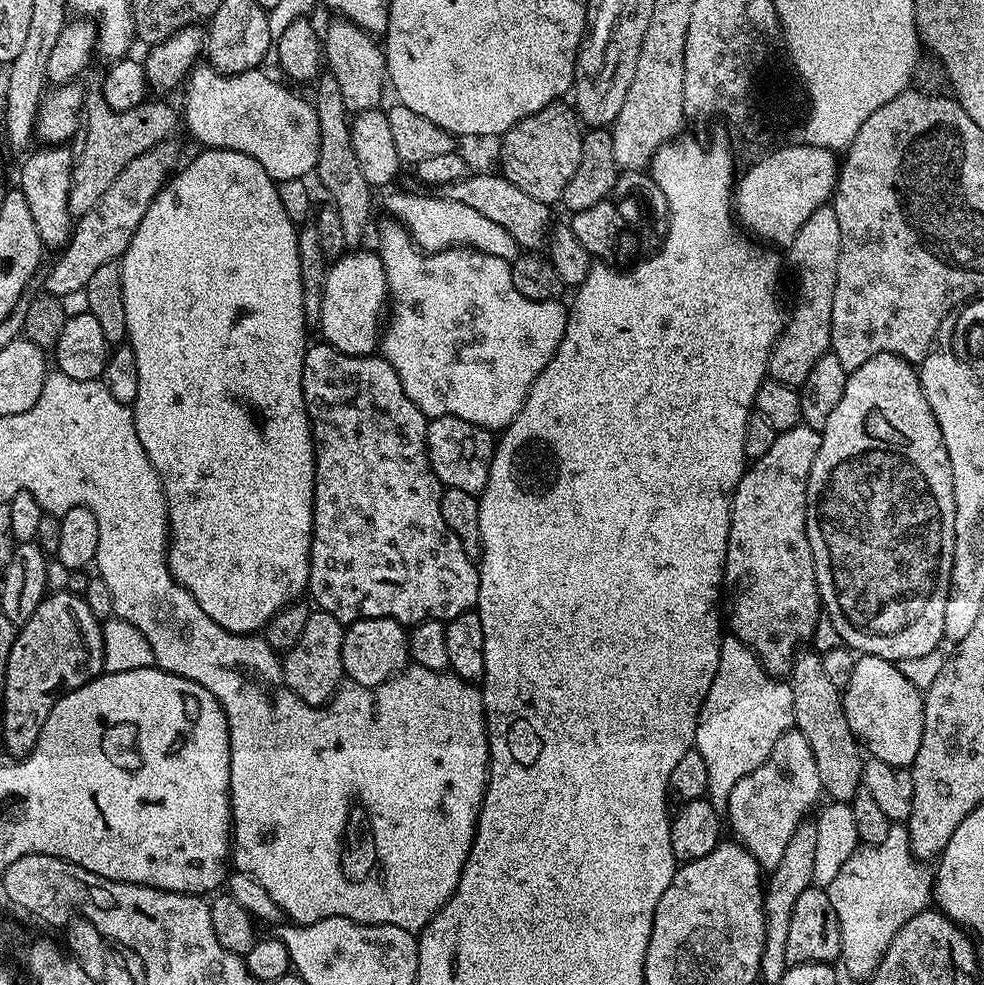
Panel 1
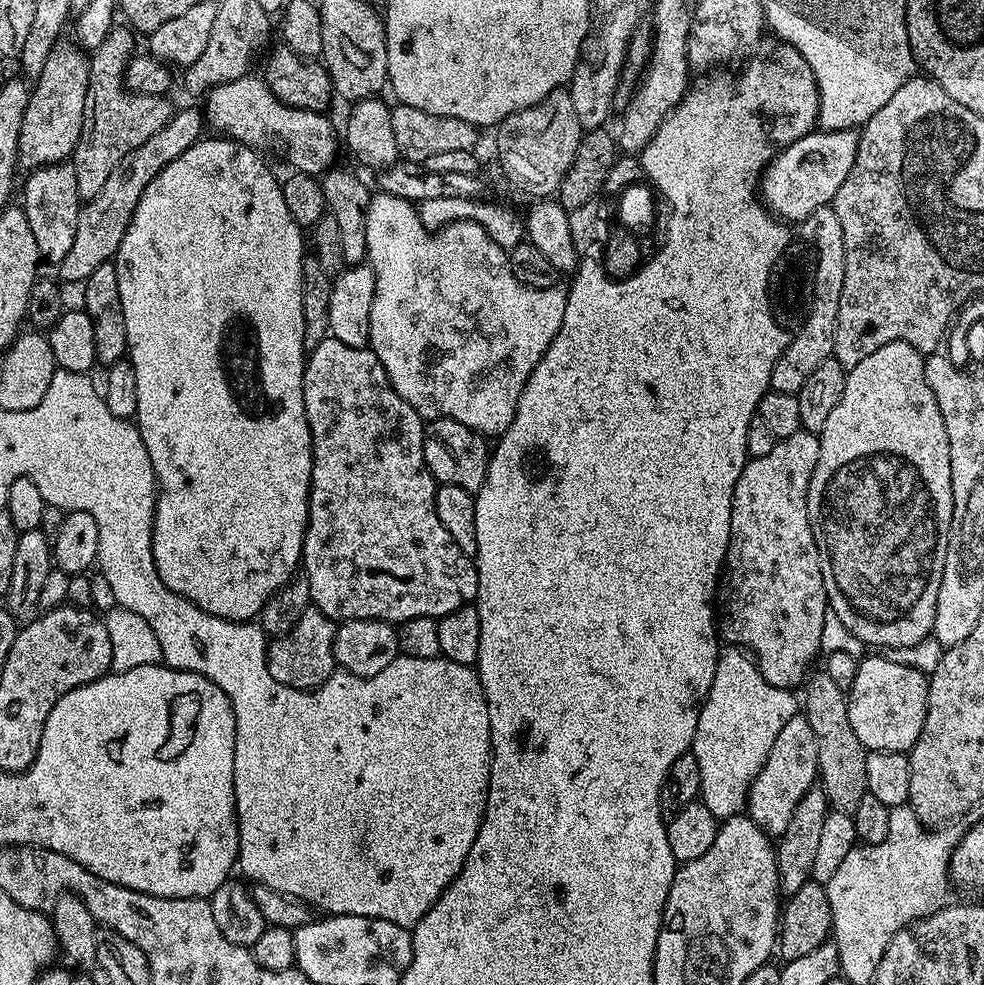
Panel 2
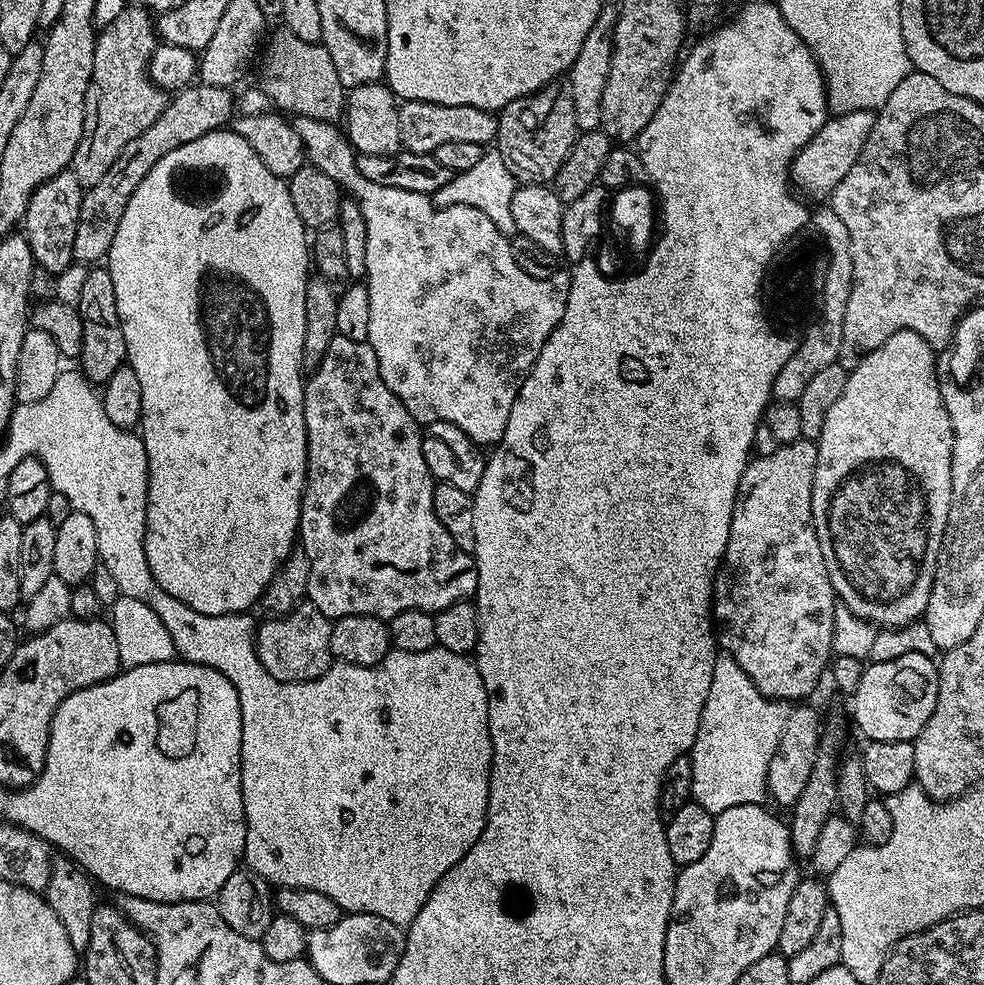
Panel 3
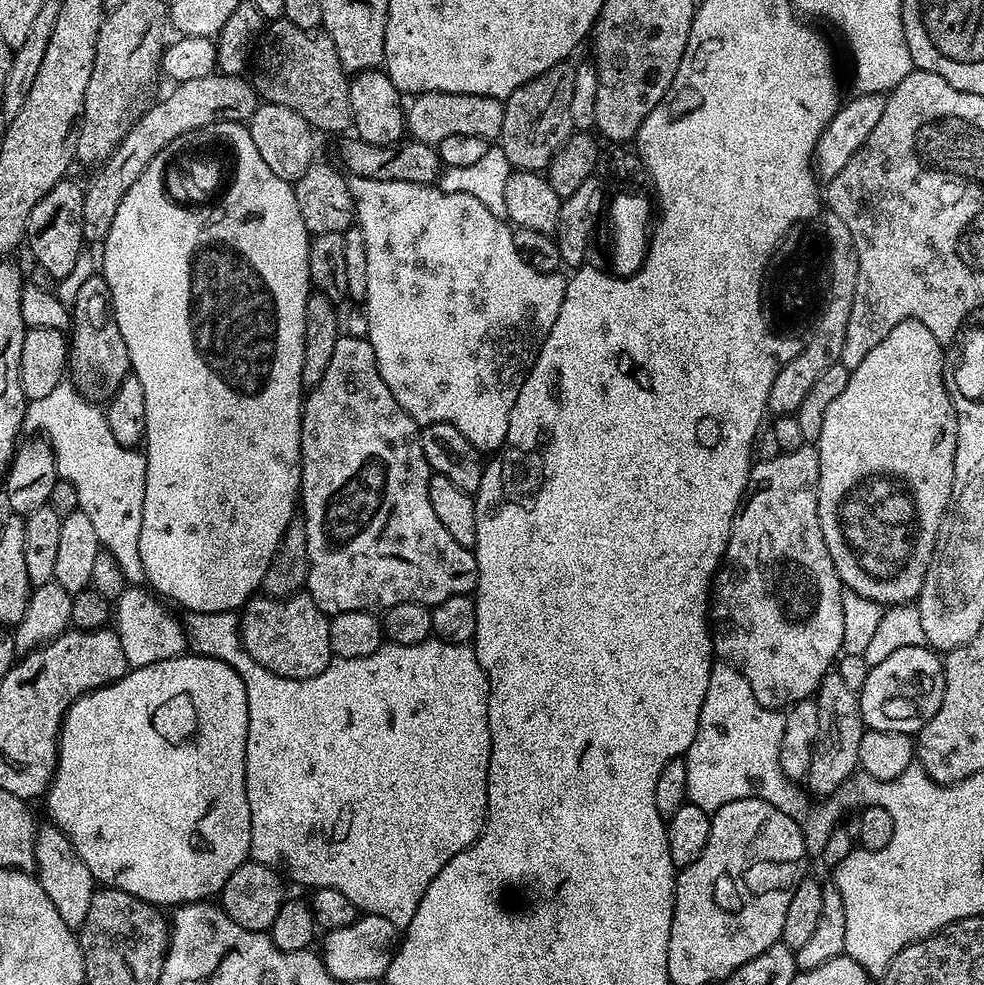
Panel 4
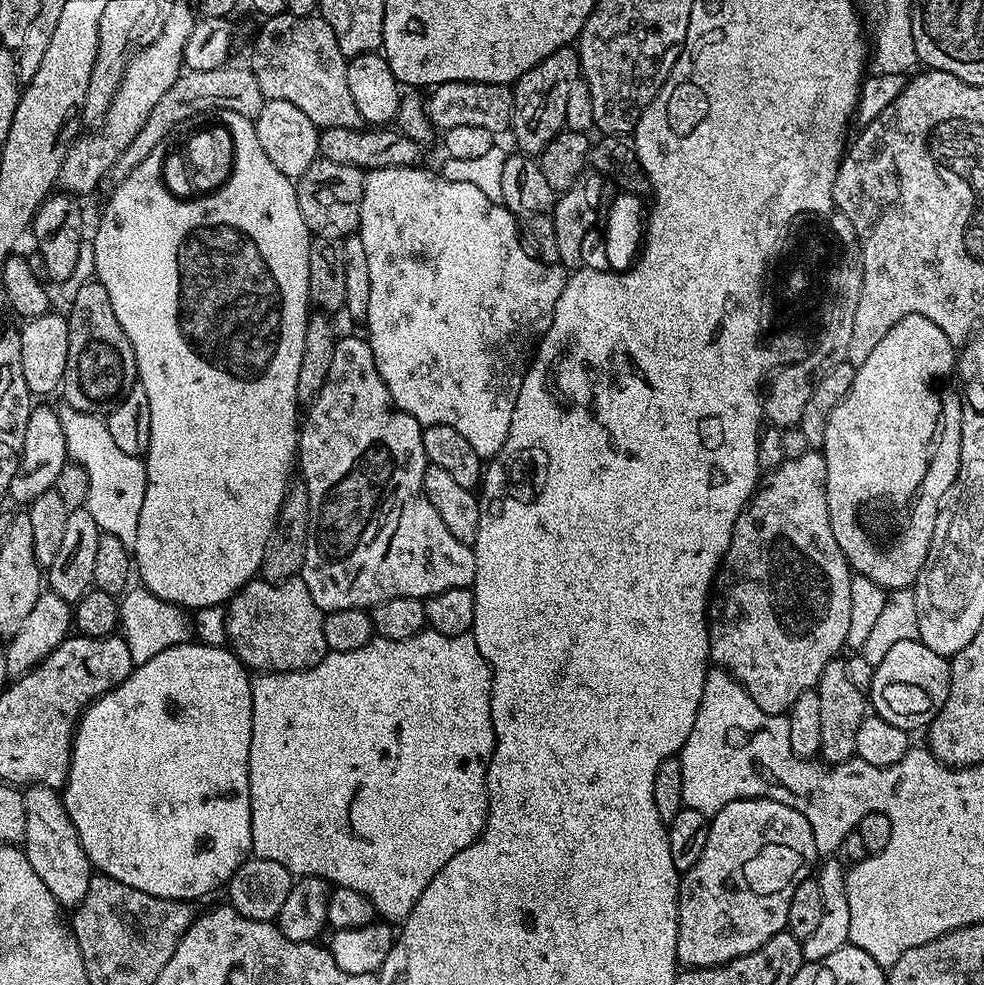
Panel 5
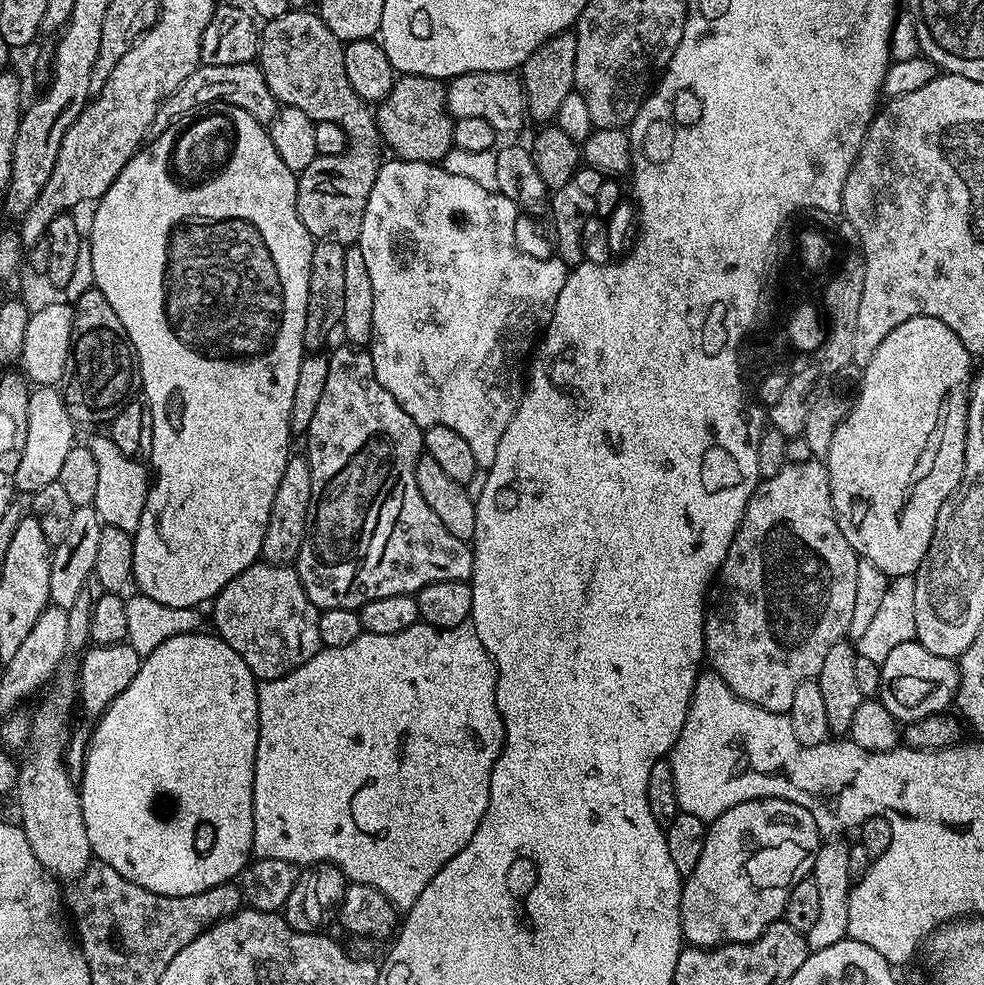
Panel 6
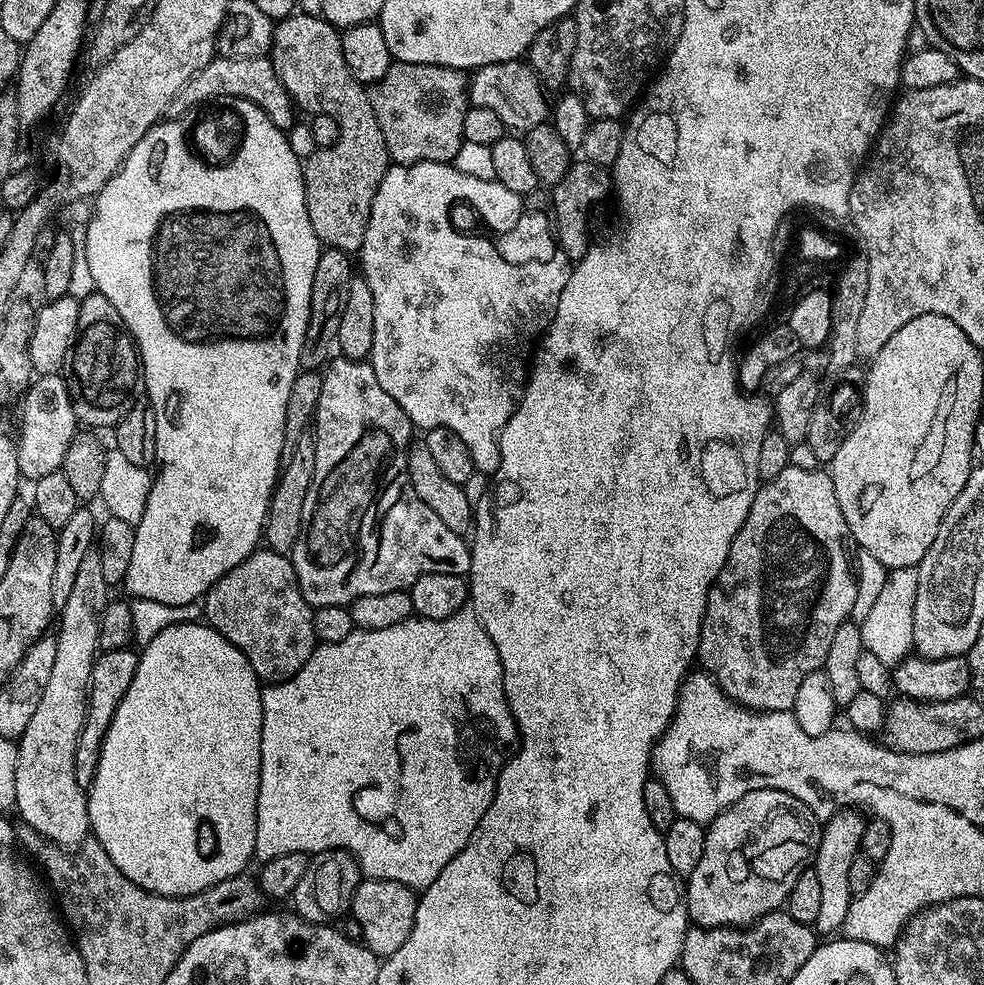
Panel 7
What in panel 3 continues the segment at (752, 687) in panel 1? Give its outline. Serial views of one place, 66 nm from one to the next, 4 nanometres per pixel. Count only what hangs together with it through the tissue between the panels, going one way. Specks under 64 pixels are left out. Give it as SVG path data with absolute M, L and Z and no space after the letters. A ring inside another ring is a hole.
M727 654L717 655L714 662L714 679L710 682L710 694L706 694L706 706L702 706L702 718L698 722L698 734L691 750L694 782L692 800L702 810L710 813L730 810L730 806L759 804L768 796L768 763L778 755L782 734L782 704L778 700L767 700L746 678L746 670Z

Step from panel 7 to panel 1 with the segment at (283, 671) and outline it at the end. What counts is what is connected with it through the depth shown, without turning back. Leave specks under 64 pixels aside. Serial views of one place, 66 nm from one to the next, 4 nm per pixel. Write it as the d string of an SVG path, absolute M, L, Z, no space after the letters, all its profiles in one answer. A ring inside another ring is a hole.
M319 610L313 611L306 622L306 630L302 630L302 638L294 642L290 651L283 653L284 680L283 687L289 688L302 702L315 708L328 703L341 687L344 667L342 666L342 638L345 625L338 622L330 614Z

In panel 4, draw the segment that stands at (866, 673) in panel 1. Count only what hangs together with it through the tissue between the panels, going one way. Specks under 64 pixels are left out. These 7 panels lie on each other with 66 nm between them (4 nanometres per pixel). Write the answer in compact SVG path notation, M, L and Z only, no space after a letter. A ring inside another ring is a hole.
M925 645L903 647L868 671L866 684L858 693L864 725L876 732L919 733L921 726L938 712L944 693L941 657Z

